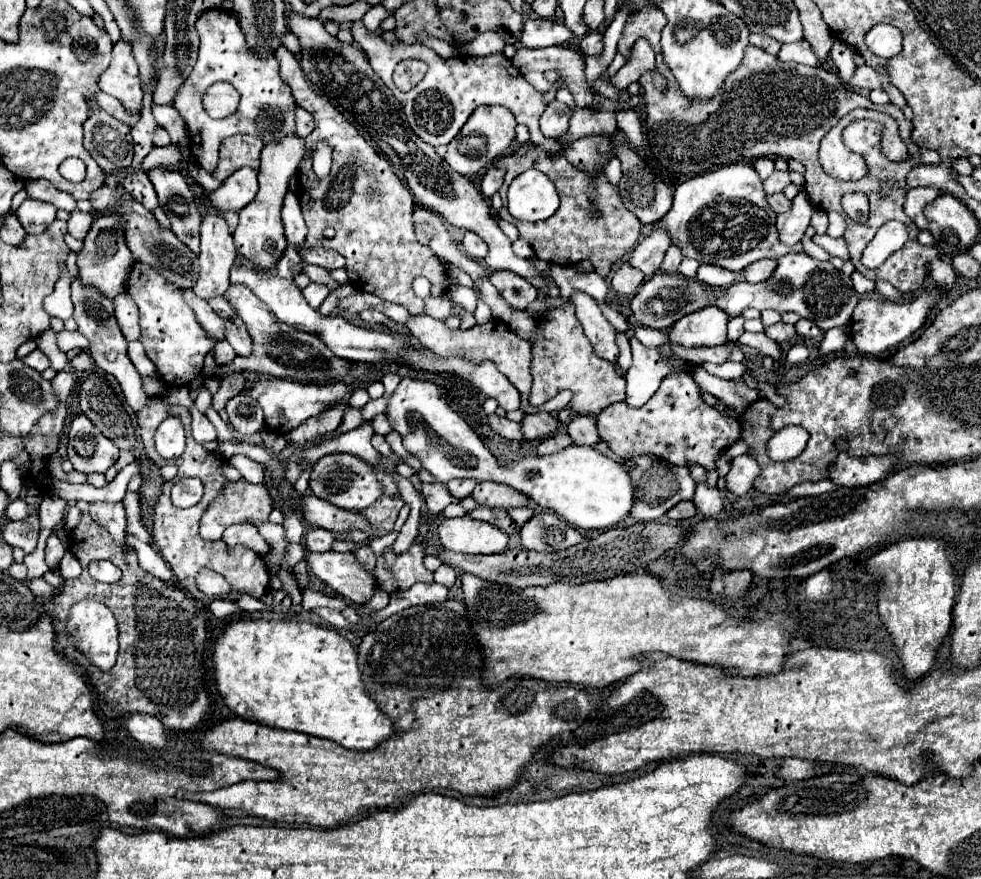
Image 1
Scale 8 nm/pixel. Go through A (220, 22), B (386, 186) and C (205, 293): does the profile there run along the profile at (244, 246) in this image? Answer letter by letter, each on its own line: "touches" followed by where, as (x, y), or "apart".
A: touches (278, 136)
B: touches (301, 162)
C: touches (234, 243)

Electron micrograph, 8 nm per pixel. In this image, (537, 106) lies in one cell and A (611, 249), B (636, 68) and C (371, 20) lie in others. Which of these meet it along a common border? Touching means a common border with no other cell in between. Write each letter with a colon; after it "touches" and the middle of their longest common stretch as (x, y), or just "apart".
A: touches (543, 147)
B: apart
C: touches (366, 27)

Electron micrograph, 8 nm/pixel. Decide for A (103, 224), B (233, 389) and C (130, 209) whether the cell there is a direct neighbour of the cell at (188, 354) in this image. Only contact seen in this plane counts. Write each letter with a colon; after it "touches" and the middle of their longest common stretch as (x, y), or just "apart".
A: touches (128, 275)
B: apart
C: touches (159, 273)

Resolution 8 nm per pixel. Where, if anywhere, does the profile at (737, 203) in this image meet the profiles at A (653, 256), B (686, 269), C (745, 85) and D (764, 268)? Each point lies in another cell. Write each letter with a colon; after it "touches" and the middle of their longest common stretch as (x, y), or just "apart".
A: touches (666, 234)
B: touches (693, 258)
C: touches (723, 166)
D: touches (758, 260)

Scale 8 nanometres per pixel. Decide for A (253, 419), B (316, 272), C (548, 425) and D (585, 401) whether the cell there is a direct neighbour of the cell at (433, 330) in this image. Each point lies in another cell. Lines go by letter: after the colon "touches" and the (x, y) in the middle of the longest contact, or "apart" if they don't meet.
A: apart
B: apart
C: touches (541, 410)
D: touches (531, 387)

